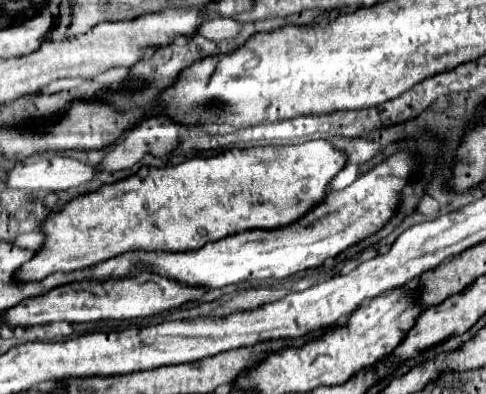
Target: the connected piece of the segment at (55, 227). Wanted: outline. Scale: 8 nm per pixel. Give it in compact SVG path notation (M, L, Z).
M319 139L303 145L261 145L249 149L235 147L209 159L187 159L165 169L141 167L135 175L103 185L101 189L83 197L75 197L63 211L49 215L41 227L41 231L47 235L43 249L39 249L39 253L19 269L17 277L23 281L39 281L51 273L85 269L127 251L189 251L199 249L209 241L219 241L229 233L285 227L297 221L297 217L303 217L323 199L329 181L345 167L345 161L345 153L333 149L329 141Z

